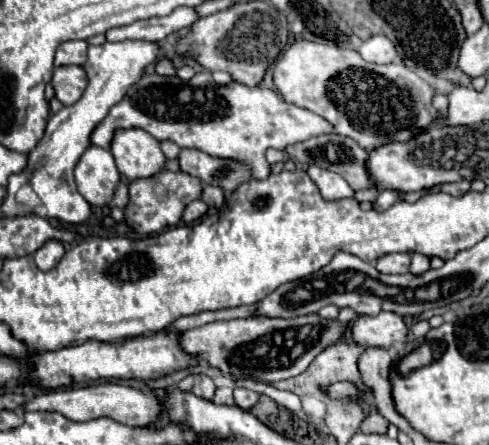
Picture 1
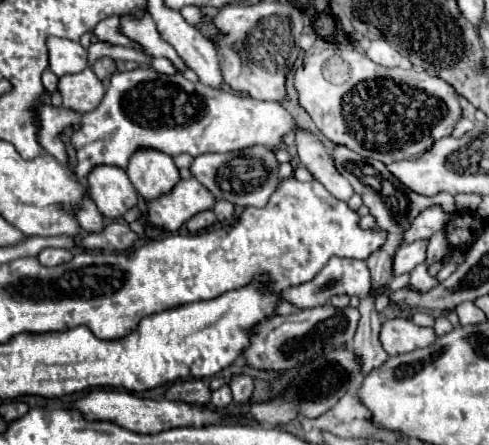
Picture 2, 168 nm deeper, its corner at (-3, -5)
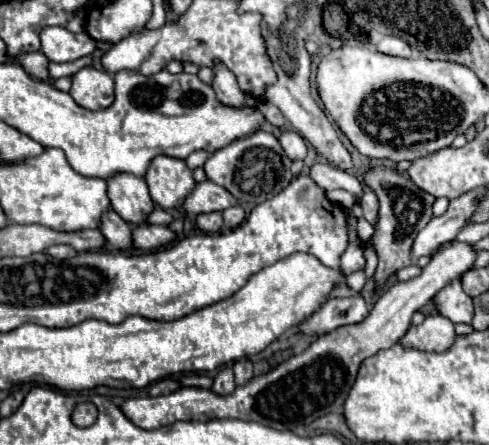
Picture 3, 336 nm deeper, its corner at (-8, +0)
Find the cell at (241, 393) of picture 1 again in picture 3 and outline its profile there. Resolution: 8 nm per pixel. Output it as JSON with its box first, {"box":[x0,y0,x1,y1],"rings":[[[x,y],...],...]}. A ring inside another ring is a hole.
{"box":[234,360,252,386],"rings":[[[238,360],[234,364],[234,374],[236,374],[236,386],[244,386],[248,380],[252,380],[252,362],[248,360]]]}

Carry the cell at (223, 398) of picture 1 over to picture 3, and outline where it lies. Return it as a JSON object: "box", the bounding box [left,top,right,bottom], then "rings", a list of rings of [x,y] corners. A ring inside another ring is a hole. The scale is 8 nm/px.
{"box":[212,368,236,396],"rings":[[[230,368],[220,370],[220,374],[214,378],[212,392],[220,394],[220,396],[228,396],[228,394],[234,392],[234,388],[236,388],[236,384],[234,384],[234,372]]]}

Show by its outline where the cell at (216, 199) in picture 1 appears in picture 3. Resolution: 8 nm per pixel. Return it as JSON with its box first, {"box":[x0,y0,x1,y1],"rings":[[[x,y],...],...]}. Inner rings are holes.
{"box":[222,206,244,230],"rings":[[[230,206],[222,212],[222,216],[224,216],[224,226],[232,230],[232,228],[240,226],[240,222],[244,220],[244,210],[242,210],[242,206]]]}

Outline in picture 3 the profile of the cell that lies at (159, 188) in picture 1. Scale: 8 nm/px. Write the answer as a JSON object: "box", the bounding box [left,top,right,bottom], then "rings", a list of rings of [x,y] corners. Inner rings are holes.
{"box":[182,180,236,216],"rings":[[[204,180],[204,182],[198,182],[194,186],[194,190],[184,198],[182,212],[196,216],[202,212],[224,210],[224,208],[230,208],[234,204],[236,204],[236,200],[226,188],[222,188],[210,180]]]}

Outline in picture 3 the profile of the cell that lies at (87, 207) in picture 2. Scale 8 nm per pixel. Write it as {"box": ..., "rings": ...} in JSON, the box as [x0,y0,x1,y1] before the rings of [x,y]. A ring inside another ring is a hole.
{"box":[100,210,132,250],"rings":[[[106,210],[106,212],[102,214],[100,232],[104,234],[104,238],[106,238],[112,246],[116,246],[116,248],[120,248],[120,250],[130,248],[130,244],[132,244],[132,240],[130,240],[130,226],[128,226],[114,210]]]}

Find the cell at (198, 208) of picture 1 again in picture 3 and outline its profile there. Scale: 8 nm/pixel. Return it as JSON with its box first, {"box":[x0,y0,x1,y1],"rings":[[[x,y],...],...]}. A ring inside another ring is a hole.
{"box":[196,212,222,232],"rings":[[[208,212],[196,216],[196,226],[202,232],[218,232],[222,228],[222,214],[220,212]]]}

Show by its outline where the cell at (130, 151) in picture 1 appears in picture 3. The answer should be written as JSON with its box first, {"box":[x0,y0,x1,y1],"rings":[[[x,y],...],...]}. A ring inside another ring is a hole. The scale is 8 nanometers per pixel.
{"box":[146,156,194,210],"rings":[[[156,156],[146,170],[146,184],[150,188],[152,202],[164,210],[178,208],[186,194],[194,188],[192,170],[184,160],[170,156]]]}

